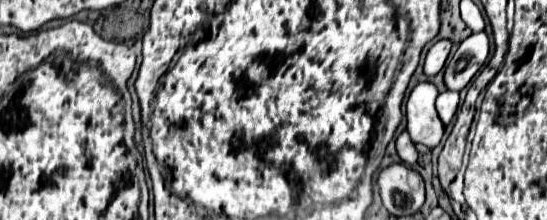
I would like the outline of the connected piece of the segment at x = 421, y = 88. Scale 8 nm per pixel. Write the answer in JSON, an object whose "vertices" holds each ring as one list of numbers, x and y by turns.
{"vertices":[[417,83,407,99,407,133,413,143,435,147,443,137,443,123,435,111,437,87,433,83]]}

